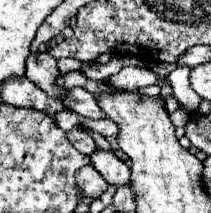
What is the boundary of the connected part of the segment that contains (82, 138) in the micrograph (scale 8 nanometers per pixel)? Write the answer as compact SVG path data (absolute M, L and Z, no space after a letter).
M75 126L67 136L69 136L69 142L71 142L79 152L83 152L83 154L93 154L93 150L97 148L95 140L93 140L85 130L81 130L79 126Z

